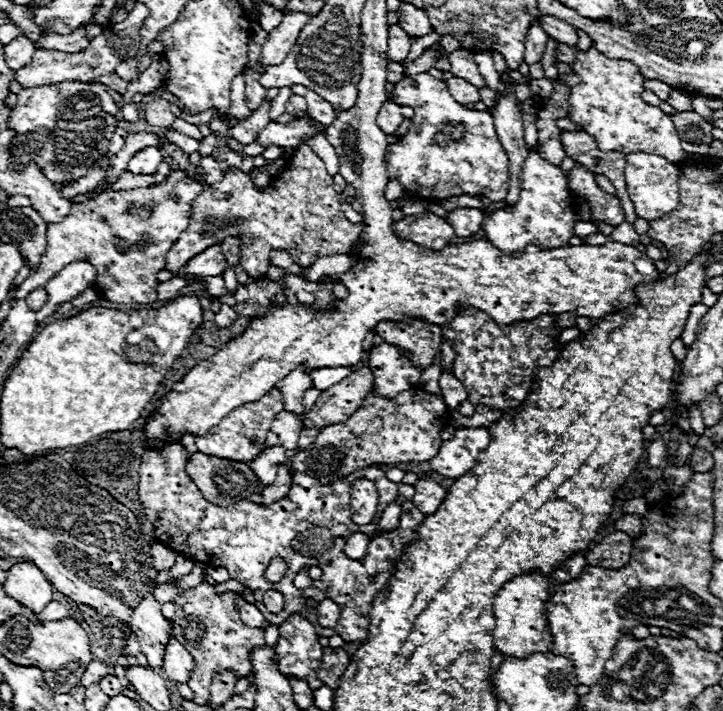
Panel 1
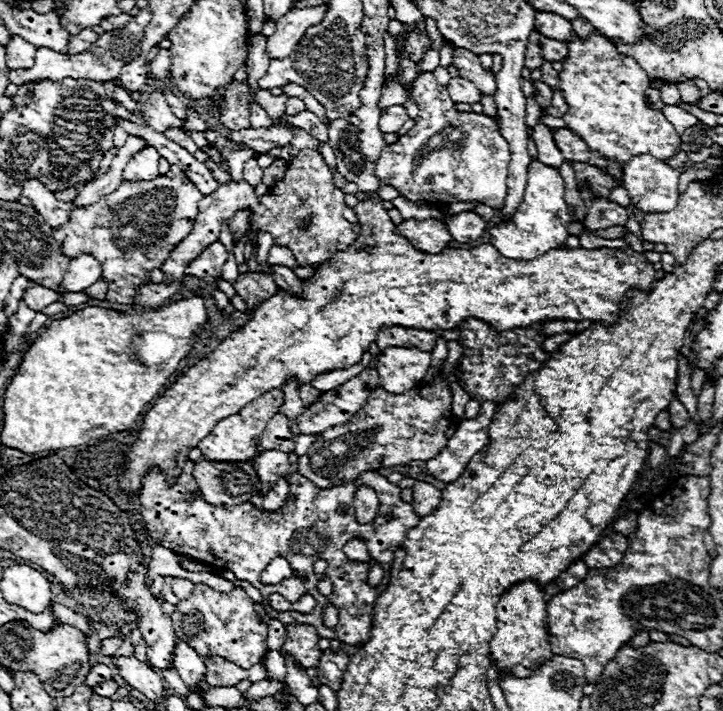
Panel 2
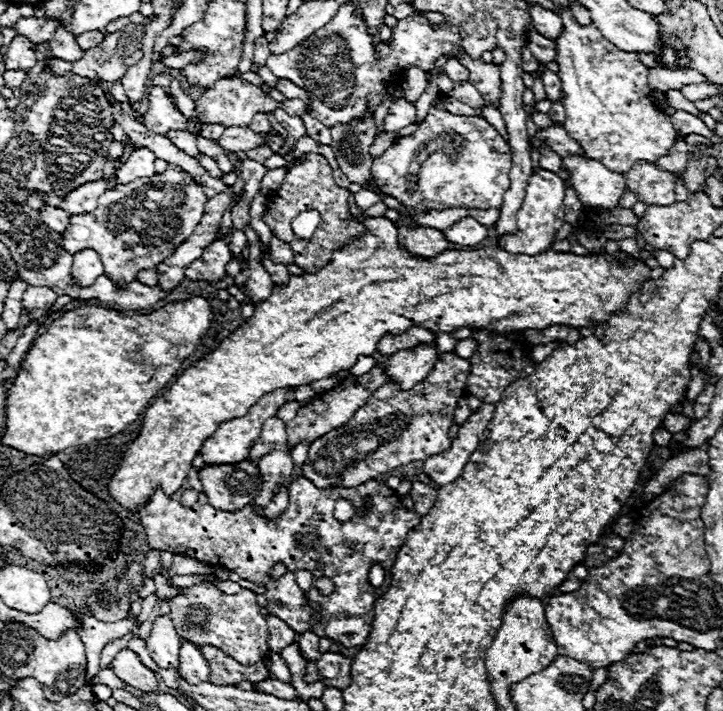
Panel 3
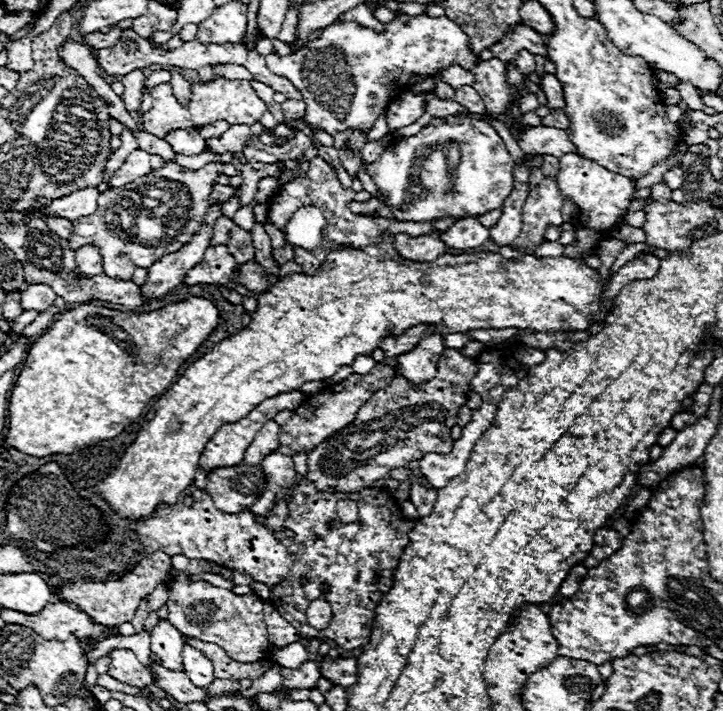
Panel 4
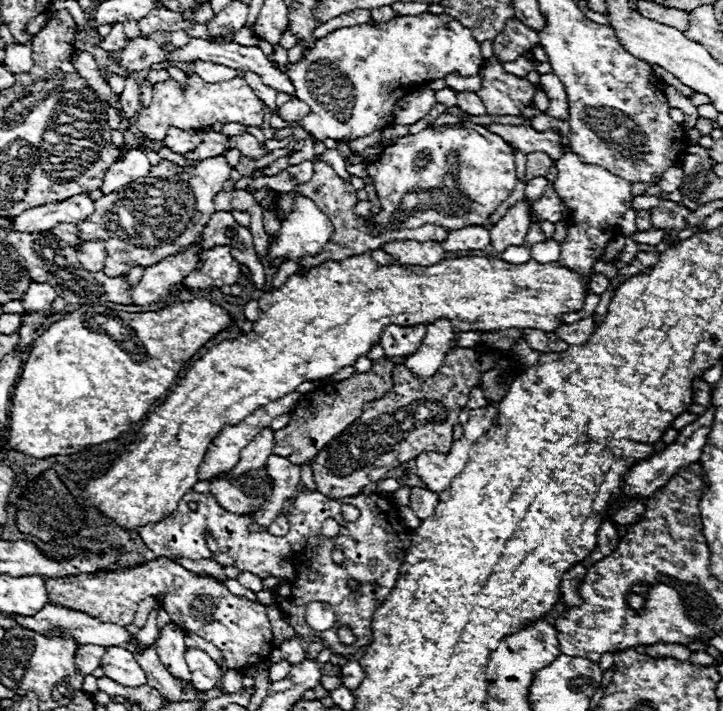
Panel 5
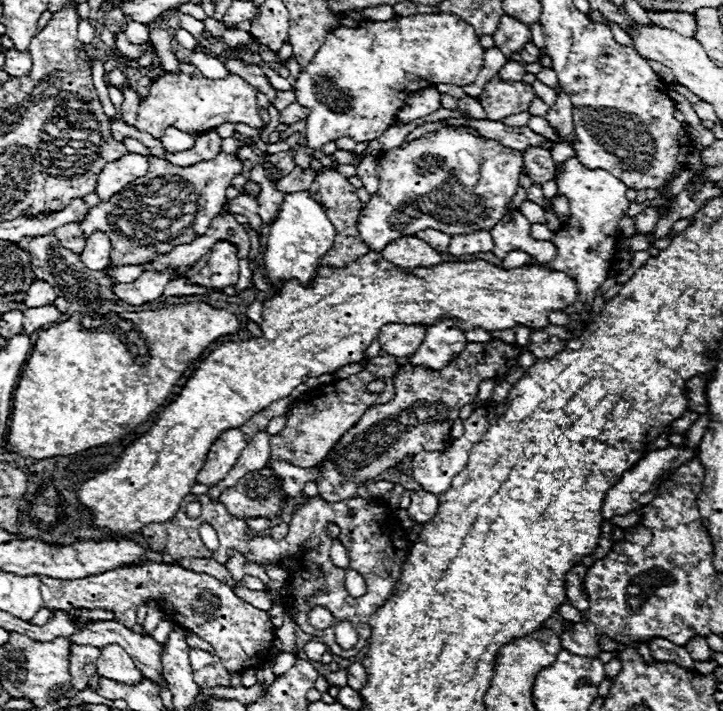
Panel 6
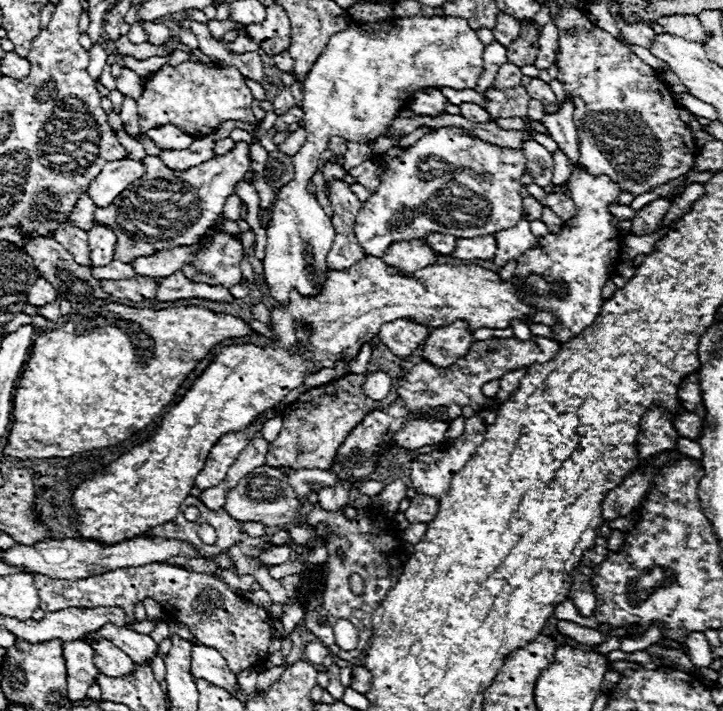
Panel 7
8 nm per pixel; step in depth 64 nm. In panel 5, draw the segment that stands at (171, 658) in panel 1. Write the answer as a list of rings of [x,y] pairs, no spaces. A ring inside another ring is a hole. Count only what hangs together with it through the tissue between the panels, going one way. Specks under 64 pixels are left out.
[[[188,648],[186,662],[190,666],[192,684],[196,690],[210,690],[222,682],[224,672],[206,652],[202,652],[198,648]]]

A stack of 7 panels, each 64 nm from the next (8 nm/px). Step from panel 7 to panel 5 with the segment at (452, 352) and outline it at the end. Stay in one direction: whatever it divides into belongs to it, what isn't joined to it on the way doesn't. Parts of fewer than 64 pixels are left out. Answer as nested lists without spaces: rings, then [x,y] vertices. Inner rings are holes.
[[[438,320],[428,324],[428,332],[418,346],[414,354],[410,354],[404,364],[412,374],[416,374],[420,380],[436,374],[436,370],[444,362],[444,354],[450,352],[450,348],[456,348],[454,344],[456,332],[450,324],[450,320]]]

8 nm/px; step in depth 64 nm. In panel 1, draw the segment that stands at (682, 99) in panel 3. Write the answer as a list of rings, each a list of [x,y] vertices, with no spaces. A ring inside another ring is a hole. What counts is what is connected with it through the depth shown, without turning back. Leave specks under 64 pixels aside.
[[[646,80],[646,88],[652,90],[660,100],[668,100],[668,96],[672,92],[672,86],[662,84],[662,82],[654,82],[654,80]]]

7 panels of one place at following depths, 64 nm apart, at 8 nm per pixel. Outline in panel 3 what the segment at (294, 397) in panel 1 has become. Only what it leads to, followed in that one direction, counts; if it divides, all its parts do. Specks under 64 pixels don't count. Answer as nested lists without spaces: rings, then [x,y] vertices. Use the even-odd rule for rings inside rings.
[[[290,402],[290,404],[282,406],[282,410],[278,410],[276,416],[282,418],[282,422],[288,422],[288,420],[292,420],[296,416],[298,410],[300,410],[300,402]]]

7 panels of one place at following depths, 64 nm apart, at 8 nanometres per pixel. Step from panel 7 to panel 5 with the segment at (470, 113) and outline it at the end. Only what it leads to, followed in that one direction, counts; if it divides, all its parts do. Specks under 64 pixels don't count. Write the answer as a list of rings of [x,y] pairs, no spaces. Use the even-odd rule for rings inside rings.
[[[458,92],[458,108],[470,116],[484,116],[486,108],[474,92]]]

